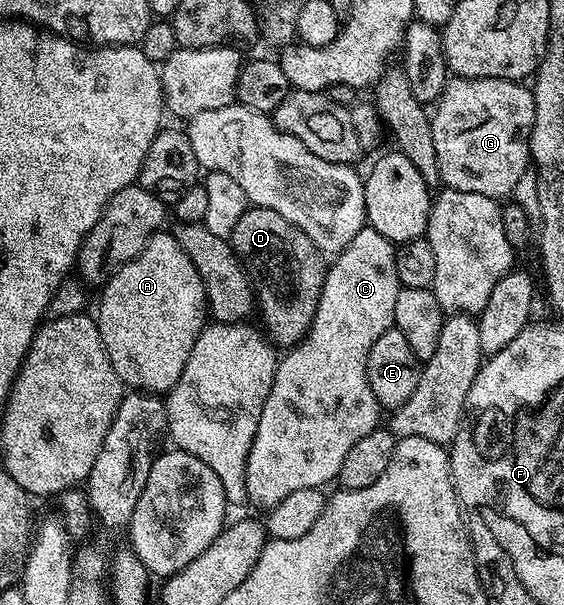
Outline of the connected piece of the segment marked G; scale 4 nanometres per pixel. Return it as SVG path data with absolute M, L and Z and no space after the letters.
M459 77L449 78L448 84L444 87L444 92L434 104L430 120L432 122L434 148L437 154L437 165L440 170L440 183L447 190L461 191L462 193L482 193L482 197L503 200L503 195L508 195L520 183L520 178L524 175L524 170L529 170L530 156L530 137L532 136L532 126L534 125L534 97L531 90L523 82L515 79L461 79Z

